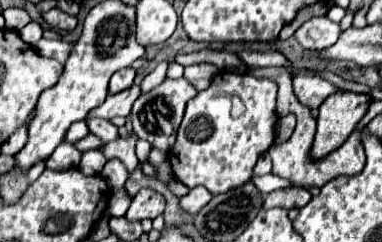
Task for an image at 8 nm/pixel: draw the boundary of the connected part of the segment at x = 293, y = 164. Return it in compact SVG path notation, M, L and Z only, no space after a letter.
M265 67L265 69L249 69L249 73L255 75L255 77L271 79L271 81L277 83L277 87L279 87L279 93L277 93L277 115L279 117L289 115L289 113L293 113L297 117L297 127L295 127L295 133L291 135L291 139L287 139L285 143L279 143L279 145L271 145L271 149L269 149L269 155L273 159L273 173L275 175L287 179L291 185L311 189L311 187L323 187L333 177L339 177L339 175L357 175L357 173L363 171L365 149L363 149L361 133L359 131L357 131L357 137L349 137L339 149L331 151L329 155L325 155L321 159L313 159L311 157L311 147L313 147L313 139L315 139L315 131L317 131L317 121L311 115L311 109L307 105L303 105L295 97L293 85L291 85L291 73L287 69Z

